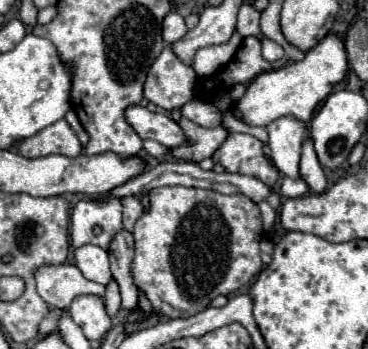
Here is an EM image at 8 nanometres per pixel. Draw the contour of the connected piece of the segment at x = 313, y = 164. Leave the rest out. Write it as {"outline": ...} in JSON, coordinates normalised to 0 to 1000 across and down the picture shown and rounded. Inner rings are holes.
{"outline":[[[829,393],[829,404],[823,404],[813,496],[818,496],[818,513],[845,536],[845,547],[856,547],[856,553],[883,547],[889,507],[883,507],[883,490],[878,490],[867,456],[861,456],[861,438],[856,438],[845,393]]]}

